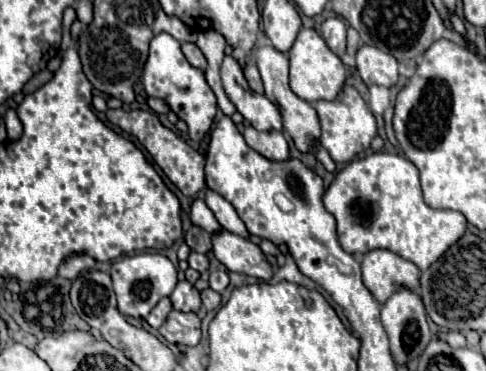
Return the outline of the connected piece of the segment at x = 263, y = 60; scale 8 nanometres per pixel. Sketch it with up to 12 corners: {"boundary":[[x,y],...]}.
{"boundary":[[273,46],[253,50],[265,96],[285,132],[315,152],[315,108],[289,88],[289,58]]}

